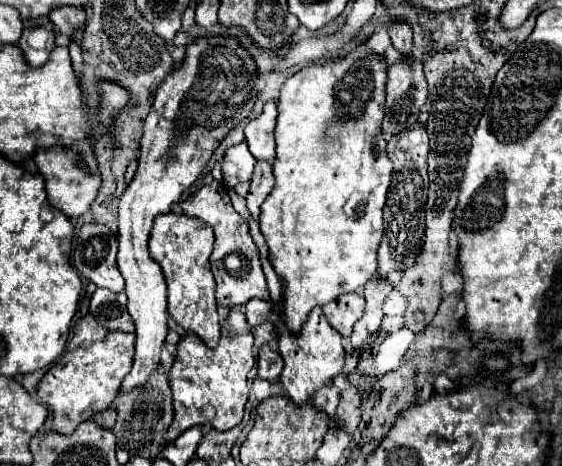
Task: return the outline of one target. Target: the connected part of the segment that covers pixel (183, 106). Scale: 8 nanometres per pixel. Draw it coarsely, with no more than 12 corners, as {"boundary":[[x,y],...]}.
{"boundary":[[245,32],[189,44],[157,88],[121,196],[117,266],[135,322],[119,394],[159,368],[167,286],[153,220],[281,86]]}

